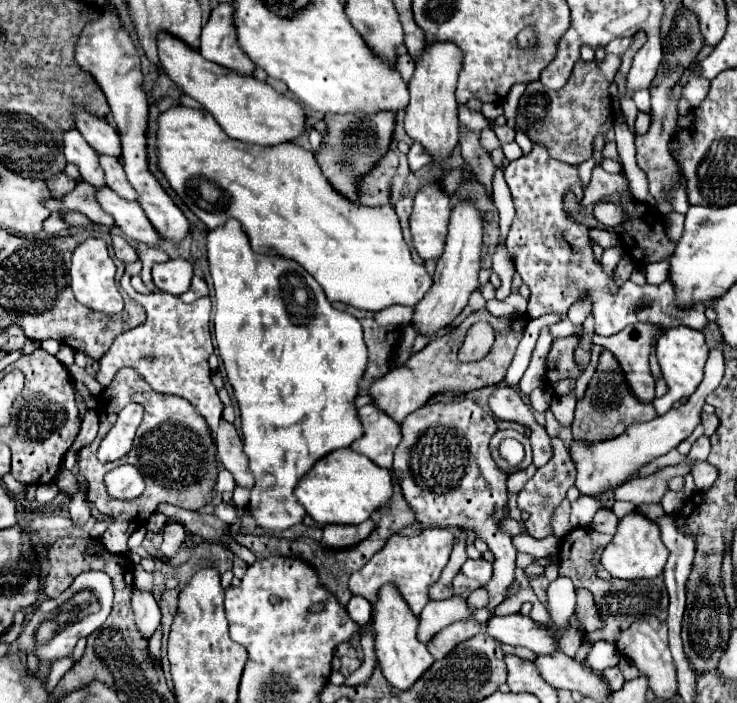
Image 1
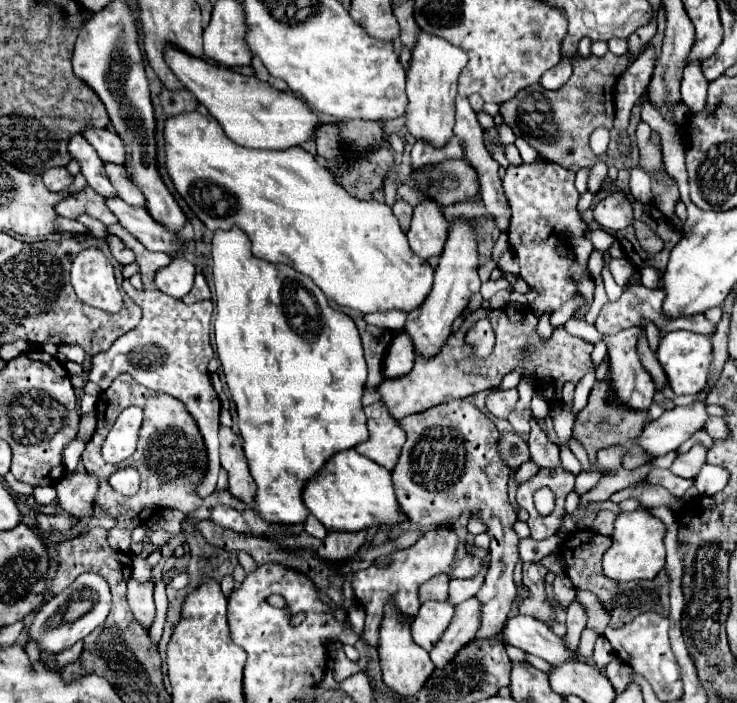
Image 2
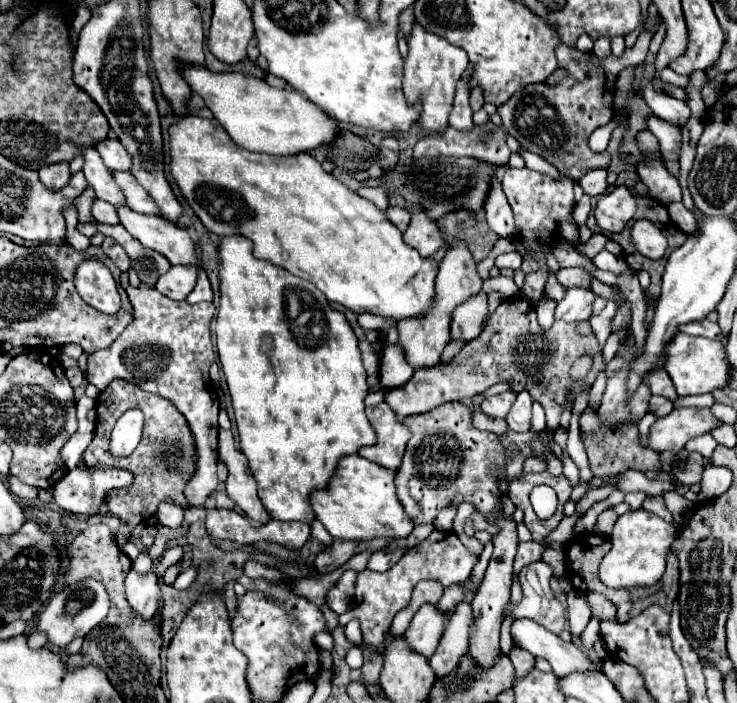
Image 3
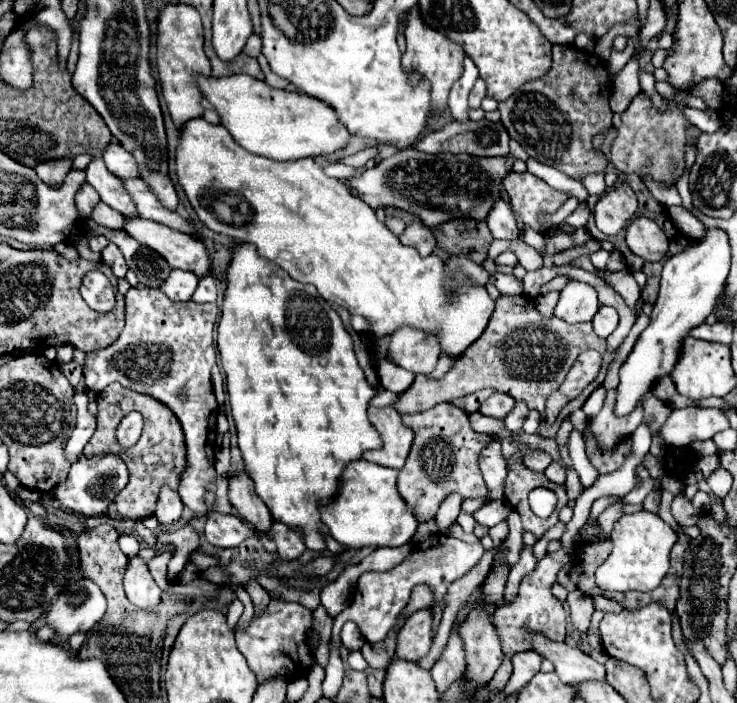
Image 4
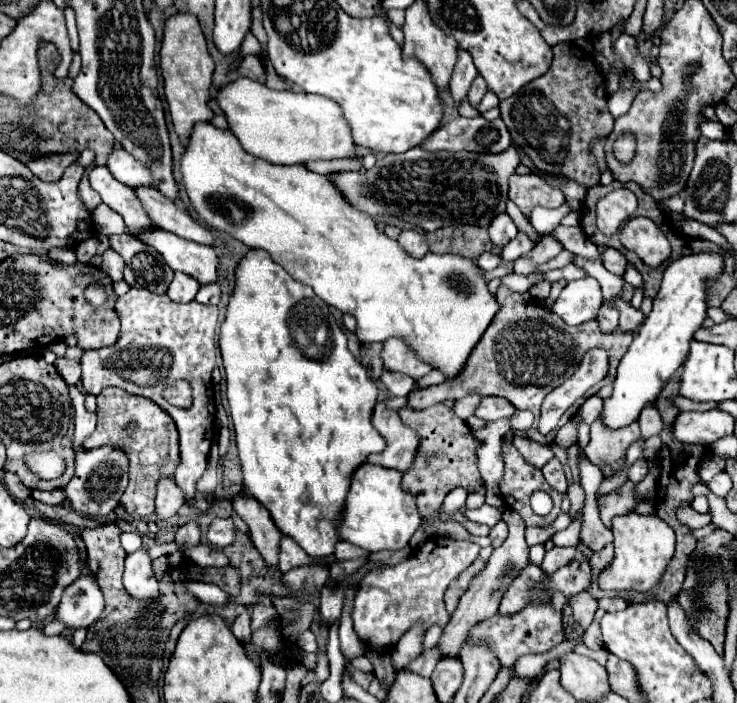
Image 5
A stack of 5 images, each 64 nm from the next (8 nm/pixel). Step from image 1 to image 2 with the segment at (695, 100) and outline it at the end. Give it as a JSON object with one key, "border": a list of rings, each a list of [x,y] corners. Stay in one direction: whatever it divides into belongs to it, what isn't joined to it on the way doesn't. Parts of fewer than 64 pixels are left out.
{"border":[[[690,64],[682,74],[682,102],[692,114],[698,114],[706,106],[708,80],[704,78],[700,64]]]}

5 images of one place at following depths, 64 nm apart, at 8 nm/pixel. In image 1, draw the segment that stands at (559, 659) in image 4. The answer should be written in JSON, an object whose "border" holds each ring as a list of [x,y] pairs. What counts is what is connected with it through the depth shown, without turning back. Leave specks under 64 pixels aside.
{"border":[[[522,614],[492,616],[484,624],[484,630],[492,638],[500,640],[502,644],[524,646],[538,656],[548,656],[548,654],[558,652],[558,642],[554,640],[552,630],[544,628],[542,624],[530,620],[528,616],[522,616]]]}

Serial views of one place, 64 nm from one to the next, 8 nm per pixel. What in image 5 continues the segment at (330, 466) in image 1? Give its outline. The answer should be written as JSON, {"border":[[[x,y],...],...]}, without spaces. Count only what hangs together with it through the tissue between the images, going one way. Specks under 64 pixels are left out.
{"border":[[[366,462],[352,474],[352,486],[346,496],[346,512],[340,524],[342,540],[368,552],[404,550],[420,524],[422,518],[414,496],[402,490],[402,472]]]}

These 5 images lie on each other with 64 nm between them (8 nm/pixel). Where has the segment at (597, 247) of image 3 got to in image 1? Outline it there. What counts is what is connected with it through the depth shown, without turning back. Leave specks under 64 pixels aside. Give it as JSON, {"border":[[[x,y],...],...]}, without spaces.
{"border":[[[591,229],[590,238],[592,242],[599,244],[603,249],[620,245],[622,242],[618,234],[609,230]]]}

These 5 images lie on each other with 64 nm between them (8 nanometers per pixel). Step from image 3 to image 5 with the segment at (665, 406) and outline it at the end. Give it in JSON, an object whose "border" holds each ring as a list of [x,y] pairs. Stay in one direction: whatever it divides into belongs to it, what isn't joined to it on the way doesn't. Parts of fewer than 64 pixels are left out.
{"border":[[[646,406],[646,408],[642,410],[638,422],[640,422],[642,438],[656,436],[656,434],[660,434],[660,430],[662,430],[662,418],[660,418],[656,406]]]}

